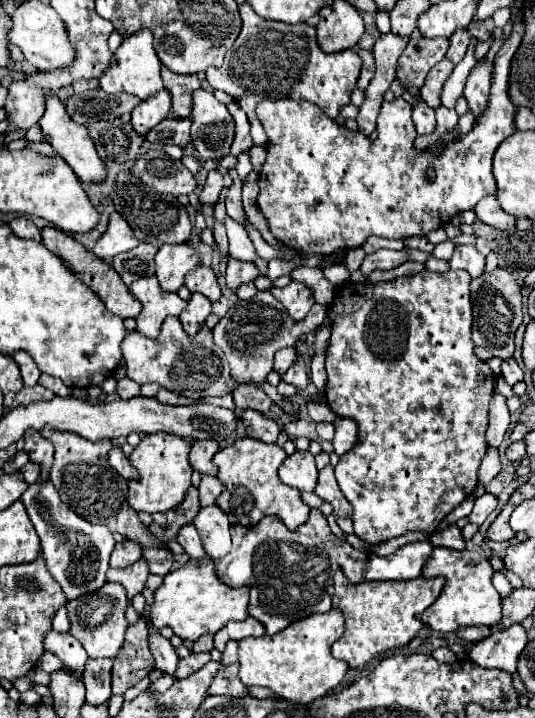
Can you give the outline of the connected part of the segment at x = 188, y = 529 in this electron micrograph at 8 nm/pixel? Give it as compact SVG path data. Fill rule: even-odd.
M186 525L186 527L180 529L178 543L184 547L184 551L186 551L186 555L190 559L202 559L202 557L206 557L204 547L202 547L202 541L200 541L194 525Z

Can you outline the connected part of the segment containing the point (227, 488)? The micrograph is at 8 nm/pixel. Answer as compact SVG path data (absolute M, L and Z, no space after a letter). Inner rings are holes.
M252 437L238 439L234 445L214 455L214 465L218 465L218 479L224 485L224 491L218 497L218 507L228 515L232 525L250 527L256 525L262 517L276 515L290 531L294 531L308 521L310 507L302 503L300 493L294 487L288 487L278 479L278 467L284 459L286 453L282 447L258 443Z

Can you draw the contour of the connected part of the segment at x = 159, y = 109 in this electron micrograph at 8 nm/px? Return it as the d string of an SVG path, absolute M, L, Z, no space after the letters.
M162 89L154 97L142 101L138 107L132 111L132 127L138 135L146 135L154 125L164 121L170 113L170 93Z

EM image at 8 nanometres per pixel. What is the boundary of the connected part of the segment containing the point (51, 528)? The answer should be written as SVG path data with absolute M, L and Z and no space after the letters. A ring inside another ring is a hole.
M52 483L30 485L22 495L22 503L40 537L42 555L46 559L48 571L64 589L66 599L76 599L84 593L100 589L106 583L108 559L114 547L110 529L106 529L106 525L92 525L72 513L66 505L62 505L58 491Z

